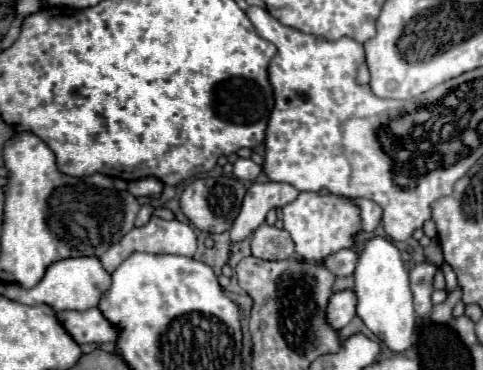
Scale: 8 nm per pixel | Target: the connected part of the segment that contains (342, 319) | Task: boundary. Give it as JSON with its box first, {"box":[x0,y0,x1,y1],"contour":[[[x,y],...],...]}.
{"box":[326,290,356,330],"contour":[[[352,290],[336,292],[330,296],[326,308],[326,320],[332,328],[336,330],[344,328],[354,318],[354,314],[356,314],[356,296]]]}

